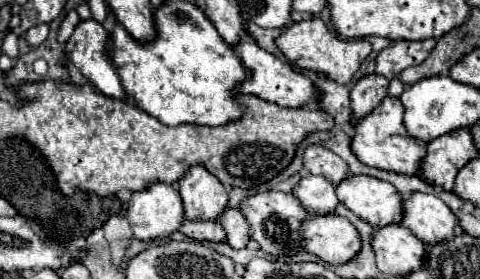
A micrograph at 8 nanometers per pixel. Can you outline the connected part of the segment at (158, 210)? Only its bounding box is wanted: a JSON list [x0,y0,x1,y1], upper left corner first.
[127,182,183,240]

